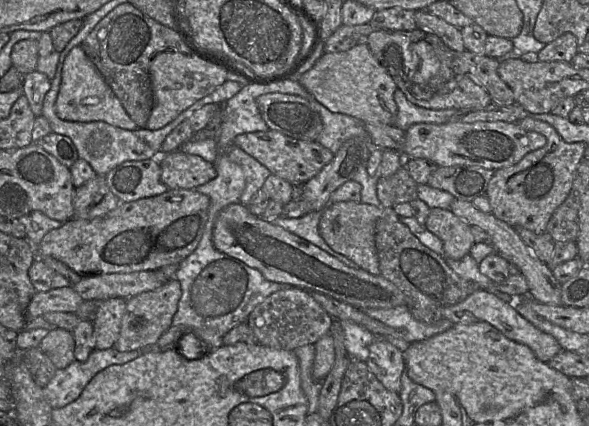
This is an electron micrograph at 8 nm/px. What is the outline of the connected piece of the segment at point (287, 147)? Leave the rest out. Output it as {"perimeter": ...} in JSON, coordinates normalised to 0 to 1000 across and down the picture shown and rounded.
{"perimeter":[[[474,308],[413,312],[397,324],[396,340],[406,345],[438,380],[447,385],[460,408],[474,413],[494,432],[518,432],[537,413],[567,369],[567,359],[537,331],[508,329]]]}

